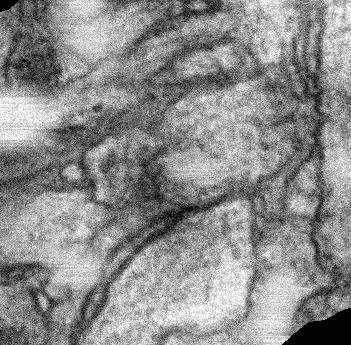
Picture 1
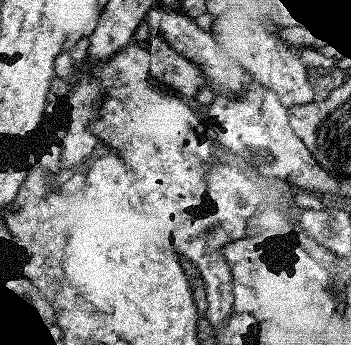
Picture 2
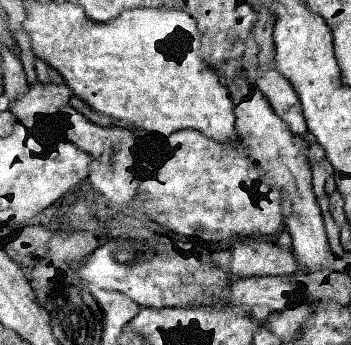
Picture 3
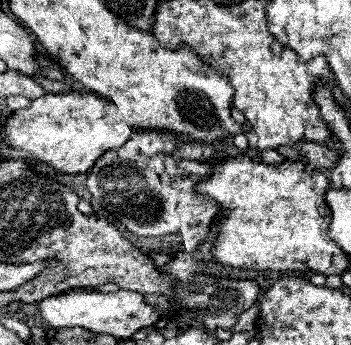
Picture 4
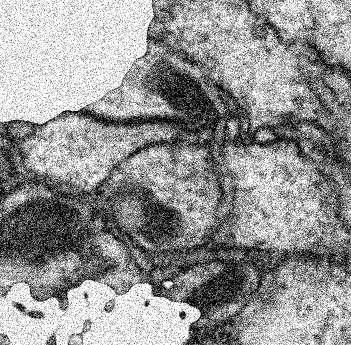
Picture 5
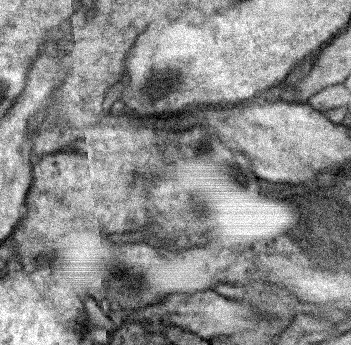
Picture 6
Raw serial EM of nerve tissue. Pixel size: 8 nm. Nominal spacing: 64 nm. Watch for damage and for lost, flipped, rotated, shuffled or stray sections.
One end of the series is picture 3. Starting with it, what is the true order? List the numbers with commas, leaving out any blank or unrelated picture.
3, 2, 1, 6, 4, 5

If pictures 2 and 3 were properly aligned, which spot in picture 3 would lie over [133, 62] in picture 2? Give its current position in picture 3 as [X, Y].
[271, 218]

